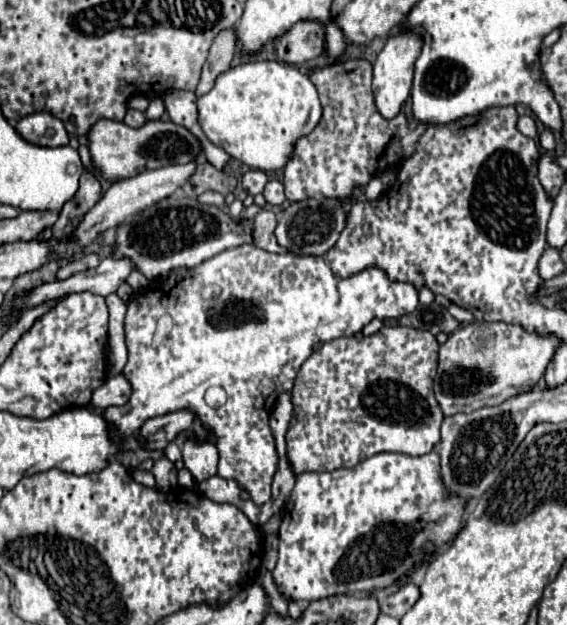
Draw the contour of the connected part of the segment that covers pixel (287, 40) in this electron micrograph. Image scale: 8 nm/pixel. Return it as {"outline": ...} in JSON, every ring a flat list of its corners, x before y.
{"outline":[[300,20,274,42,278,60,286,64,302,64,324,52,324,24,316,20]]}

